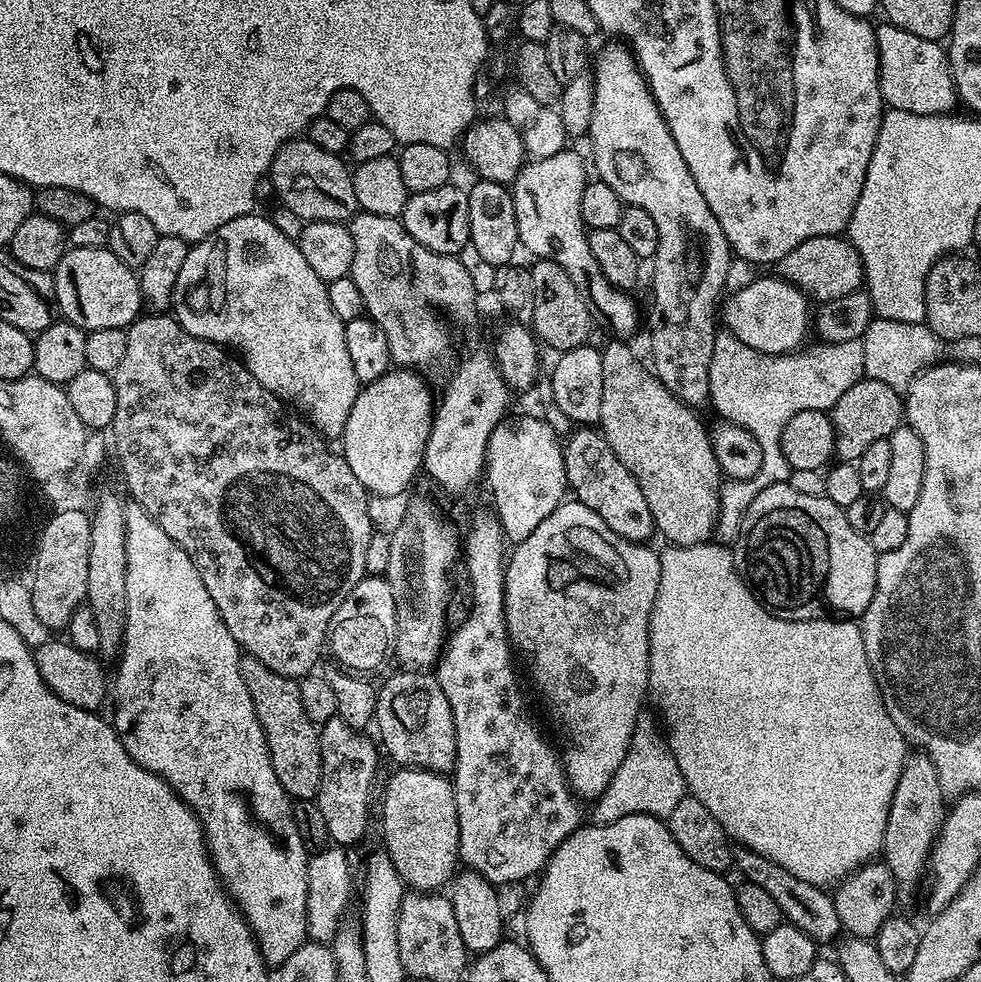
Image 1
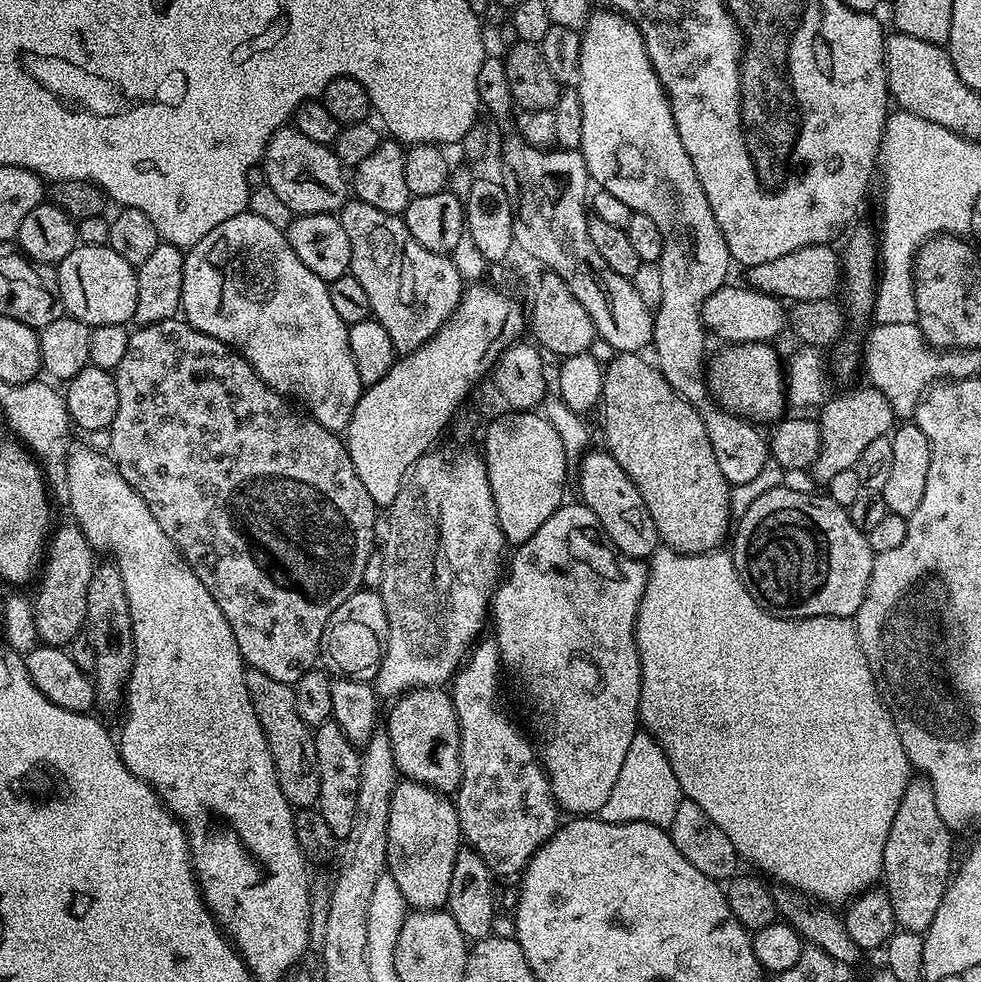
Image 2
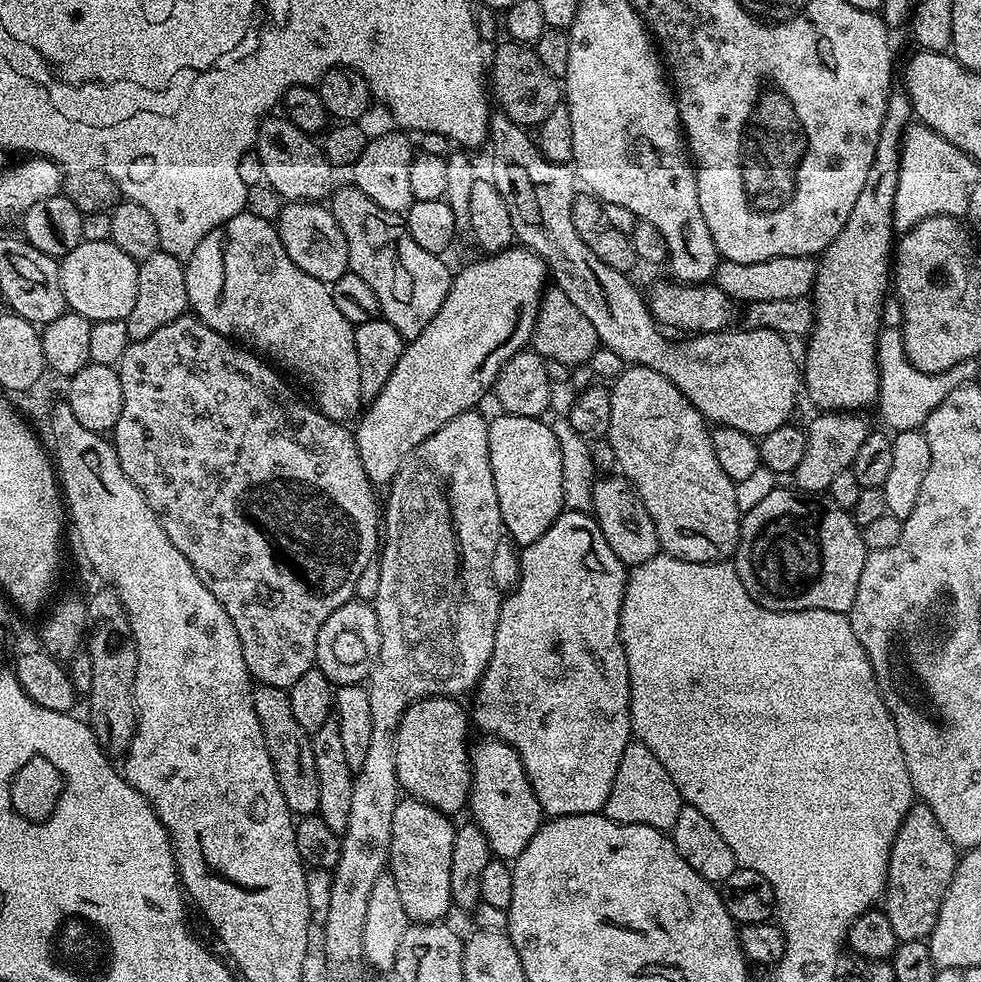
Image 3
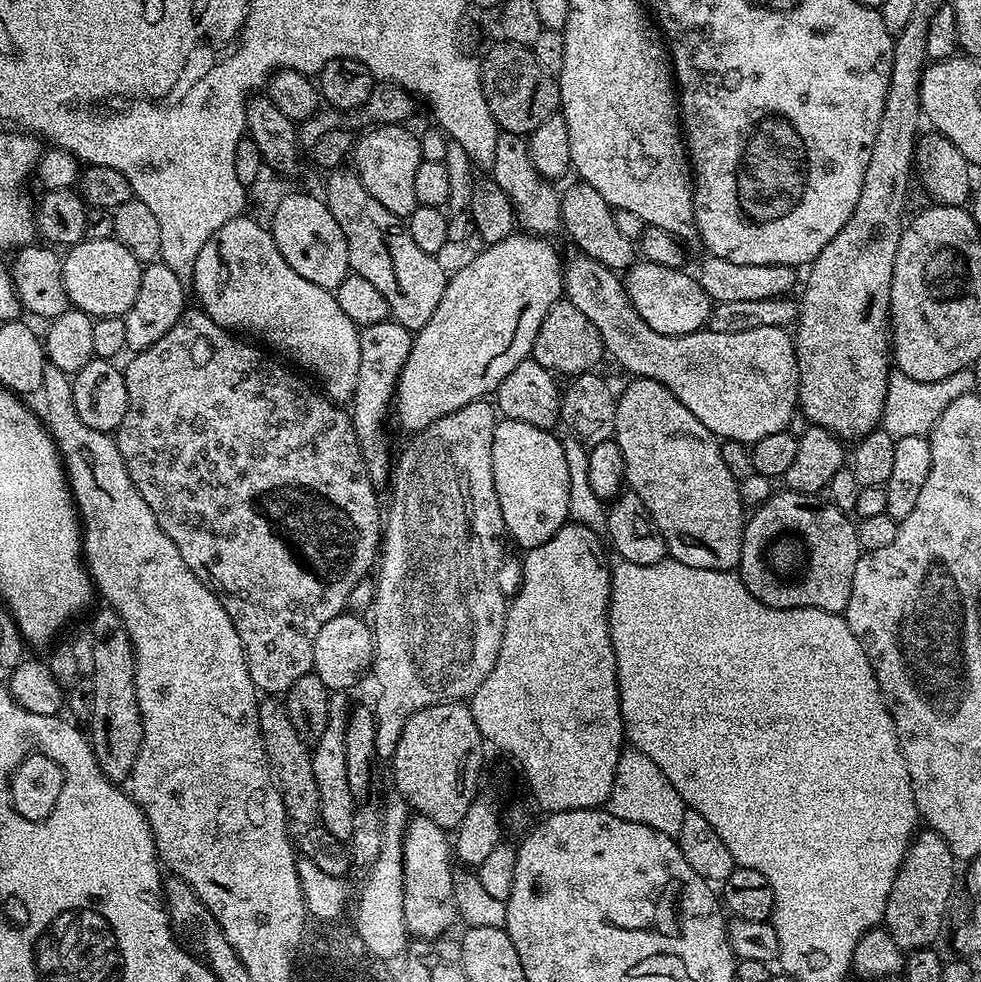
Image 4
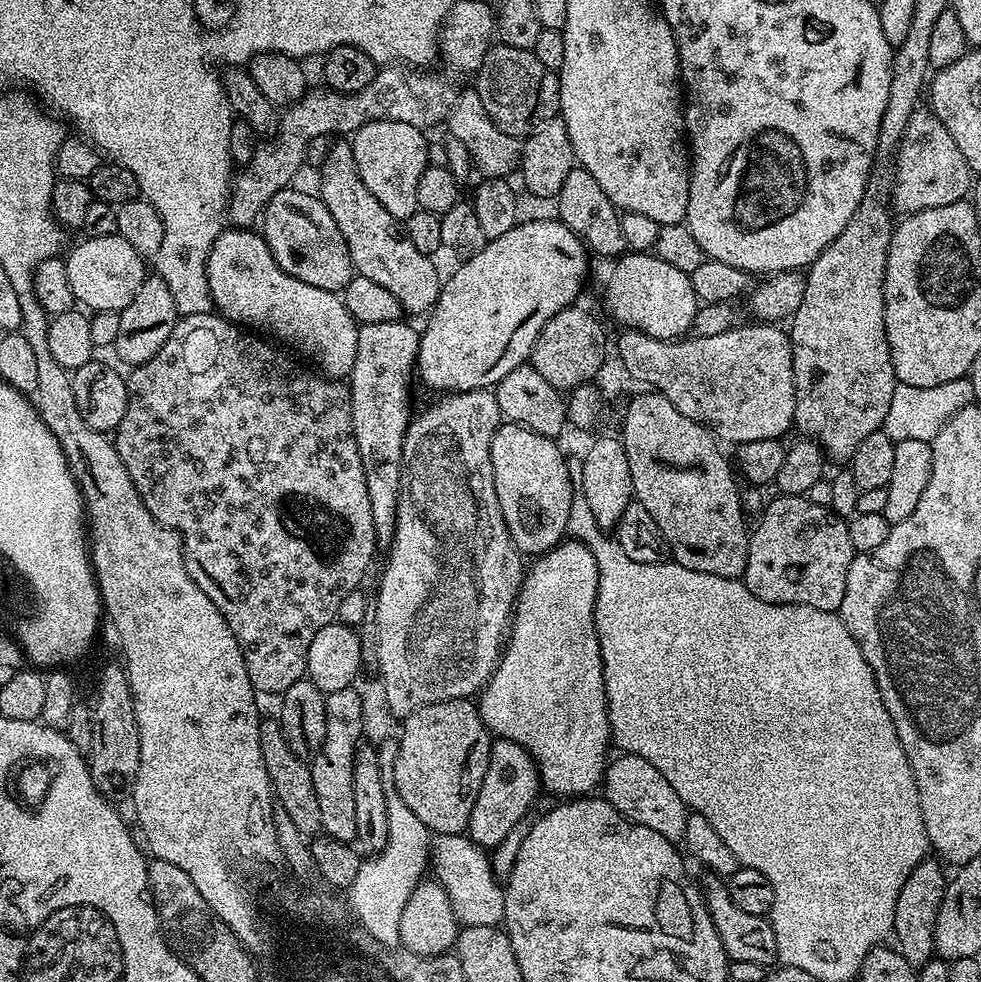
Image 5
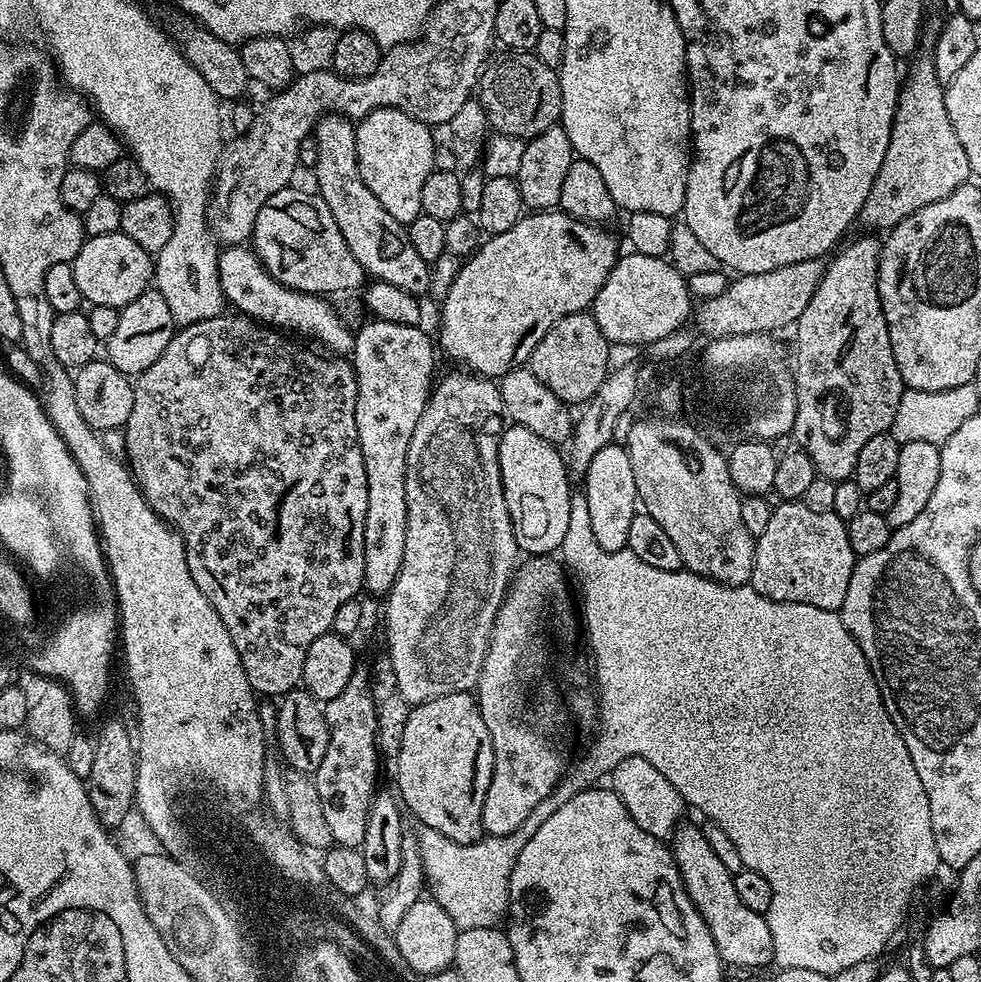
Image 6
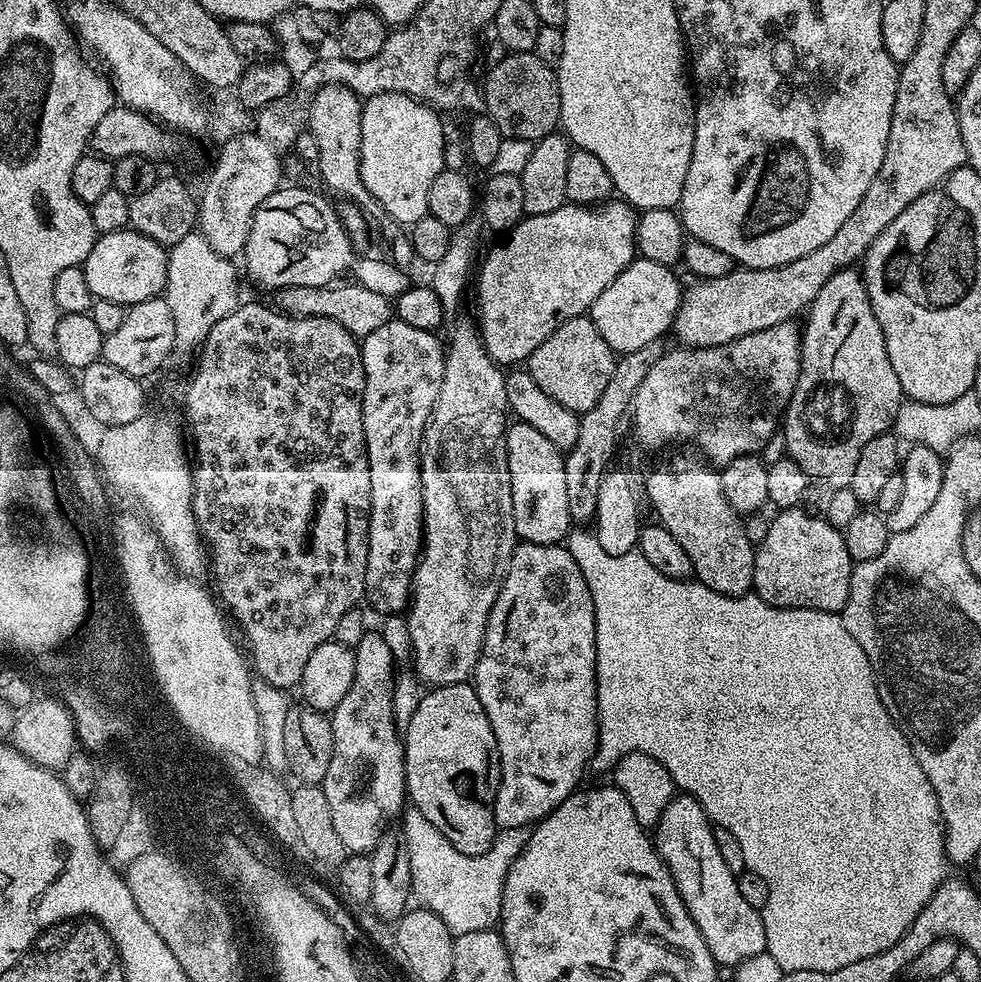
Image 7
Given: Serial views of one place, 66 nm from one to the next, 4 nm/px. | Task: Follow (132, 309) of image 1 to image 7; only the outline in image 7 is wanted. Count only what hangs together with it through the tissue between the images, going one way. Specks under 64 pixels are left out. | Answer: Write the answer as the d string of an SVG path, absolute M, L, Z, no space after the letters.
M106 232L97 235L82 267L86 286L90 286L90 294L95 299L131 306L163 293L168 269L168 248L141 232Z

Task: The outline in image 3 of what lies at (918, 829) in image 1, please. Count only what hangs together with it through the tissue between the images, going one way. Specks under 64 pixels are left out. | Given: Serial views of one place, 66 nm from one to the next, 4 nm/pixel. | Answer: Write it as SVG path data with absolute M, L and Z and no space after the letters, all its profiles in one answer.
M922 802L913 803L912 808L904 816L898 826L898 834L892 843L888 855L888 880L882 893L882 910L886 918L890 918L890 926L894 929L897 941L927 941L934 930L934 922L938 922L938 910L942 910L942 898L946 898L946 890L954 878L958 849L946 838L946 830L938 826L938 818L934 818L934 810Z

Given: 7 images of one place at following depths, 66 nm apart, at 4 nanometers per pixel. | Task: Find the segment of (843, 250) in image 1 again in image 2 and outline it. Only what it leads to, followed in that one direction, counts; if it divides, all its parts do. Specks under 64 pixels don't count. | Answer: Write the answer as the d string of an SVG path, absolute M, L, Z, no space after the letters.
M829 243L815 244L791 251L773 261L749 265L745 281L749 287L788 302L831 299L842 282L842 260L839 251L832 247Z

